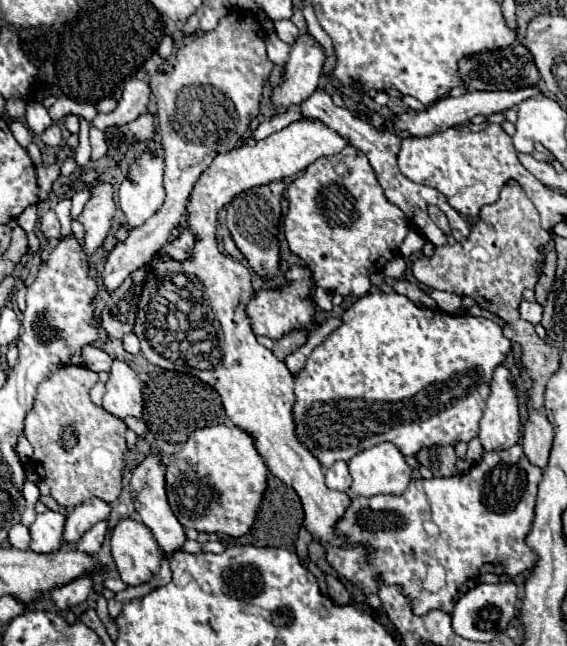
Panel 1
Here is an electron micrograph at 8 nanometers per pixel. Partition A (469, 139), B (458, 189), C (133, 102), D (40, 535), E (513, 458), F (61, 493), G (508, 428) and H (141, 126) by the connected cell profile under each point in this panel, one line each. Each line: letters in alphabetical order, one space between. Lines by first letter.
A B
C
D
E
F
G
H

